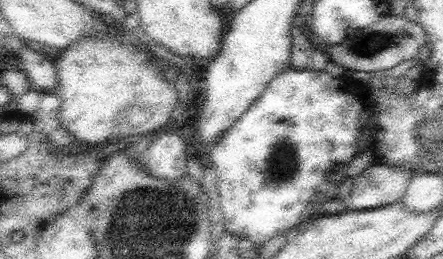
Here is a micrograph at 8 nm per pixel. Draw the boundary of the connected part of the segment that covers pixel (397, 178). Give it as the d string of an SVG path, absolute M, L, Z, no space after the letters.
M374 162L354 177L353 190L346 197L348 210L367 210L402 200L413 175L409 167Z

